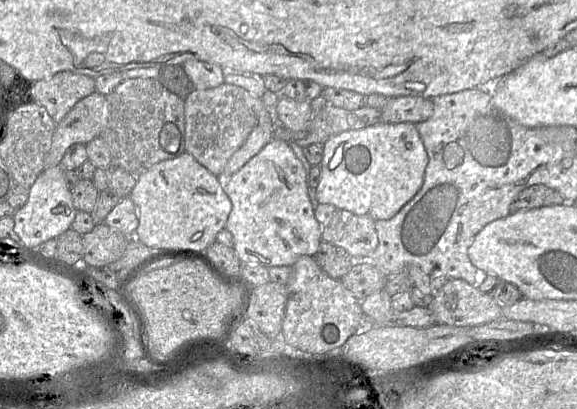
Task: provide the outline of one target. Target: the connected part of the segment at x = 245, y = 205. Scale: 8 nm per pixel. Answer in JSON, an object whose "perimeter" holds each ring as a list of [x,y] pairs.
{"perimeter":[[[272,139],[230,178],[225,185],[225,193],[232,203],[225,228],[233,236],[234,250],[242,264],[266,268],[293,266],[301,256],[314,256],[318,251],[322,242],[322,226],[315,218],[308,196],[307,172],[289,143]]]}

